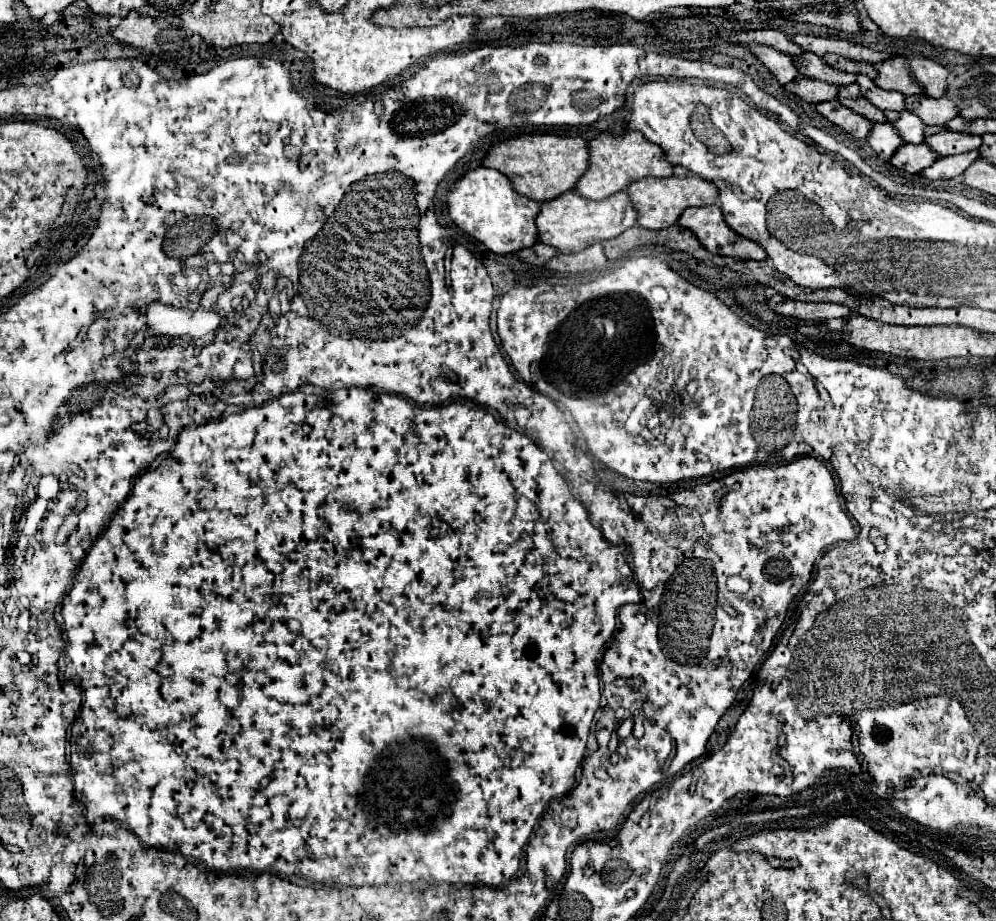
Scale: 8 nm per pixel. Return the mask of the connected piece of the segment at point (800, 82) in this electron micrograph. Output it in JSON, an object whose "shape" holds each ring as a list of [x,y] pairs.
{"shape":[[[795,77],[791,83],[785,85],[787,91],[795,93],[807,103],[823,103],[823,101],[833,101],[837,95],[837,87],[823,83],[823,81],[813,81],[807,77]]]}

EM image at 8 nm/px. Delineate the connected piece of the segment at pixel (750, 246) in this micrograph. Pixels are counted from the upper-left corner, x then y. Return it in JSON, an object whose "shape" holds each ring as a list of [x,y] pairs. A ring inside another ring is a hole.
{"shape":[[[717,205],[689,207],[681,213],[677,223],[689,229],[699,239],[699,243],[715,255],[725,255],[735,259],[753,259],[753,261],[767,259],[767,253],[761,249],[761,245],[733,233],[725,225],[721,217],[721,209]]]}

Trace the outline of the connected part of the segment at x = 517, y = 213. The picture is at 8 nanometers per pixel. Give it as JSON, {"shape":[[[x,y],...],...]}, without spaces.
{"shape":[[[487,167],[467,171],[447,195],[447,211],[453,223],[479,243],[487,245],[489,251],[499,255],[515,253],[519,249],[531,247],[537,241],[535,217],[539,207],[541,205],[537,201],[515,193],[503,173]]]}

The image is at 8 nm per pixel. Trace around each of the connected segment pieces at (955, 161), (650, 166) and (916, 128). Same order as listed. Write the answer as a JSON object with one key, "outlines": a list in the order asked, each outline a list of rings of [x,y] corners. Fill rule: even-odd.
{"outlines":[[[[969,151],[969,153],[961,153],[961,155],[953,155],[953,157],[939,157],[931,167],[923,169],[921,175],[927,179],[951,179],[961,175],[975,159],[979,157],[979,151]]],[[[627,131],[625,135],[599,133],[591,141],[587,141],[587,145],[589,145],[589,167],[575,183],[575,191],[585,199],[591,199],[591,201],[607,199],[617,191],[625,191],[633,181],[643,177],[673,175],[673,165],[667,163],[665,155],[661,153],[661,147],[647,141],[639,131]]],[[[901,111],[901,113],[891,113],[887,119],[897,129],[897,133],[905,143],[921,143],[921,133],[925,125],[921,125],[919,117],[915,117],[913,113]]]]}

